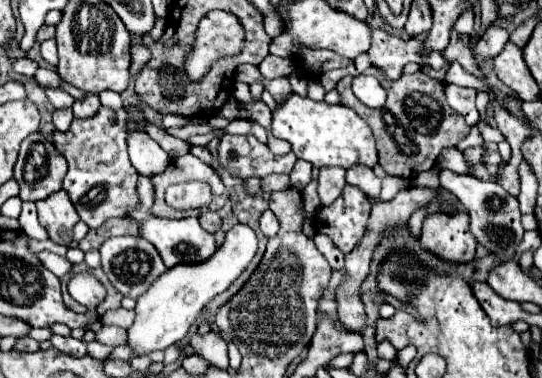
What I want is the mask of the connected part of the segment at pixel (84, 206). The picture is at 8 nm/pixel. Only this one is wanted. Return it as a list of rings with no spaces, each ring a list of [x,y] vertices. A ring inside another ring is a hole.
[[[100,107],[98,113],[86,119],[74,119],[68,131],[52,131],[54,147],[66,157],[68,173],[64,177],[64,189],[68,191],[80,219],[96,229],[106,219],[126,217],[130,211],[138,209],[140,197],[136,191],[138,171],[132,167],[128,157],[126,137],[130,135],[128,123],[134,121],[138,131],[146,131],[146,115],[142,107],[122,107],[112,111],[108,107]]]

